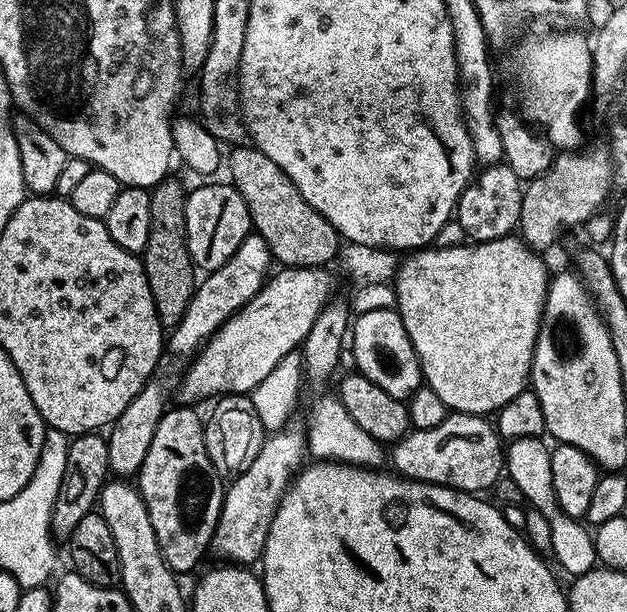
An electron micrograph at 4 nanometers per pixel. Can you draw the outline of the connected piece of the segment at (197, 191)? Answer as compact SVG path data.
M215 181L204 182L207 183L204 187L195 187L193 189L191 187L186 192L184 201L185 237L187 238L188 255L194 266L203 273L221 269L221 265L225 265L225 261L229 261L229 257L233 257L233 253L237 253L241 241L245 241L245 237L252 234L253 231L249 209L245 205L239 190L227 181L224 181L224 183L211 182Z

